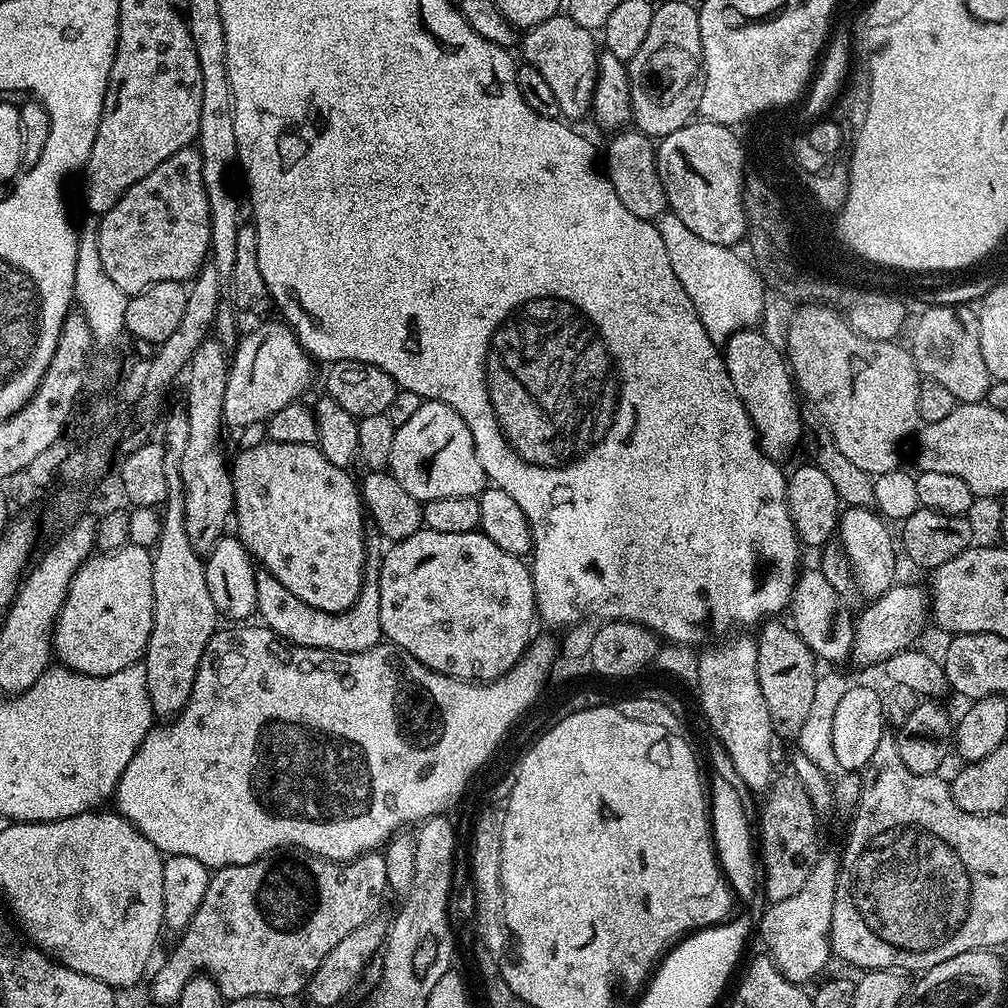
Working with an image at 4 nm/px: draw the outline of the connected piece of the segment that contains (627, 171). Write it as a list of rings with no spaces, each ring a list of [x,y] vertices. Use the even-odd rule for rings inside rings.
[[[620,130],[608,144],[608,157],[603,157],[602,164],[606,169],[608,181],[614,186],[622,206],[643,220],[657,221],[669,211],[666,190],[662,178],[658,178],[656,150],[653,141],[639,130]]]

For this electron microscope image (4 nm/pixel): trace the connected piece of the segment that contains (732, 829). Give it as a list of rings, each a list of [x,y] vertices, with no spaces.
[[[716,777],[710,782],[709,817],[712,821],[712,839],[716,848],[716,857],[721,871],[733,893],[740,899],[750,900],[758,892],[758,864],[754,862],[754,836],[744,808],[744,802],[738,792],[739,787],[729,778]]]

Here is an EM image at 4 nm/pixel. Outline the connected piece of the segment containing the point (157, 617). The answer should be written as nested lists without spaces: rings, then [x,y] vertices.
[[[177,406],[164,420],[162,443],[167,499],[161,515],[159,542],[152,557],[154,622],[151,624],[150,642],[142,661],[146,670],[147,692],[150,694],[152,710],[157,717],[164,716],[160,718],[173,717],[184,708],[192,693],[202,654],[217,631],[220,620],[206,583],[203,557],[194,551],[186,534],[181,460],[189,436],[189,419],[186,418],[184,408]]]

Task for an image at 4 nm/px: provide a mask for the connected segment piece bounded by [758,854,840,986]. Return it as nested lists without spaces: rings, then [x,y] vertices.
[[[817,855],[814,870],[810,872],[810,878],[806,878],[806,886],[798,890],[791,898],[782,898],[781,900],[769,903],[768,909],[764,912],[764,917],[758,920],[758,936],[764,939],[767,955],[778,966],[778,970],[790,982],[801,986],[807,985],[807,980],[812,980],[824,967],[827,966],[828,960],[832,956],[832,947],[830,946],[830,918],[834,914],[834,894],[838,886],[840,877],[840,861],[834,855],[824,856]]]

